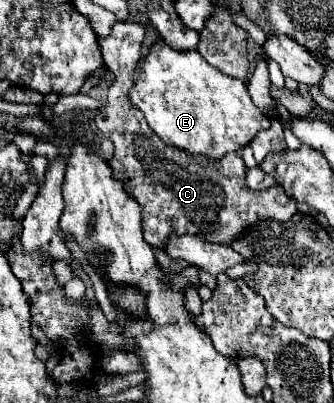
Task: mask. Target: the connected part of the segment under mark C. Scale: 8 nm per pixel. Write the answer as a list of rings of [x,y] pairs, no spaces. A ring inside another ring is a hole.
[[[118,21],[110,37],[100,41],[102,57],[114,75],[114,83],[108,89],[106,105],[98,111],[94,121],[104,137],[114,143],[114,157],[110,161],[114,177],[126,183],[126,191],[142,207],[144,241],[162,253],[166,253],[164,243],[168,243],[170,233],[200,235],[206,241],[230,247],[258,221],[288,221],[296,213],[296,201],[292,201],[280,185],[266,191],[248,189],[248,185],[244,185],[246,165],[240,153],[228,153],[228,157],[220,161],[208,161],[208,157],[192,157],[192,153],[184,153],[184,149],[166,145],[152,133],[146,117],[134,109],[128,99],[142,39],[142,23]]]

